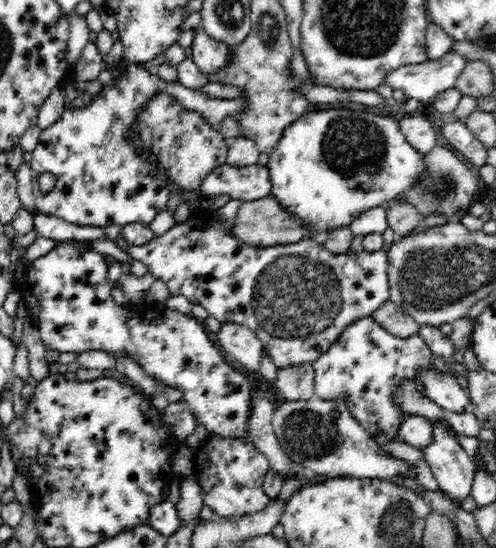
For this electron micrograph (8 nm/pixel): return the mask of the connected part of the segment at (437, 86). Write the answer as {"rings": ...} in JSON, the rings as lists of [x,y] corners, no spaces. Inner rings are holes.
{"rings":[[[451,51],[432,61],[399,67],[383,78],[383,84],[403,90],[405,95],[426,105],[431,98],[454,86],[467,62],[461,54]]]}

